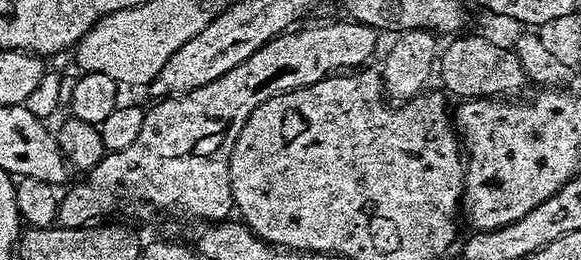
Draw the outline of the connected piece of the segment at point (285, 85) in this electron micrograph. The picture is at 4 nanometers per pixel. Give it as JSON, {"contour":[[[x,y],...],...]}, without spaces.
{"contour":[[[346,19],[339,20],[336,24],[319,24],[316,28],[303,28],[300,32],[297,30],[288,30],[282,36],[275,36],[270,40],[264,48],[257,50],[257,54],[253,54],[253,58],[245,58],[245,62],[241,62],[241,66],[233,66],[233,70],[229,70],[229,74],[221,74],[221,78],[213,78],[213,82],[209,82],[209,86],[201,86],[197,90],[187,92],[184,96],[172,96],[170,98],[160,99],[155,105],[144,111],[143,121],[141,122],[141,130],[138,131],[137,139],[130,146],[125,146],[125,150],[117,150],[116,152],[107,152],[101,162],[97,162],[97,166],[93,166],[90,172],[82,177],[80,184],[72,183],[70,187],[59,197],[59,203],[55,210],[55,219],[58,227],[61,228],[77,228],[87,225],[94,225],[96,222],[102,221],[102,216],[107,216],[110,212],[128,212],[131,216],[151,216],[155,212],[155,208],[165,215],[180,216],[183,220],[199,220],[198,222],[218,222],[228,219],[233,212],[233,201],[231,198],[231,175],[229,174],[229,162],[231,161],[231,151],[237,142],[237,138],[241,134],[241,130],[245,126],[245,122],[253,114],[253,110],[257,110],[257,106],[261,106],[269,98],[280,96],[283,92],[292,92],[298,88],[305,86],[313,86],[317,82],[321,82],[332,74],[338,73],[340,70],[355,70],[360,66],[366,65],[367,60],[375,52],[375,36],[376,29],[370,28],[368,24],[358,22],[348,22]]]}

